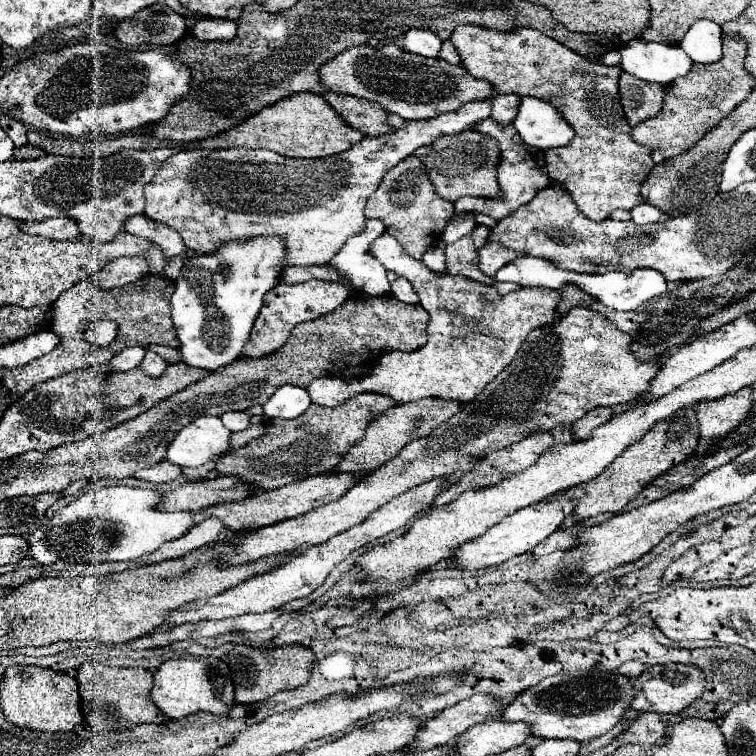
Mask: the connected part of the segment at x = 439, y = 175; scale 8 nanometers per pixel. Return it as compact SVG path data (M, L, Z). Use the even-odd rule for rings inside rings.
M475 130L445 134L437 138L431 144L431 152L423 156L423 166L429 174L435 192L449 202L455 202L461 196L483 196L483 198L499 196L497 164L499 164L499 148L495 140Z

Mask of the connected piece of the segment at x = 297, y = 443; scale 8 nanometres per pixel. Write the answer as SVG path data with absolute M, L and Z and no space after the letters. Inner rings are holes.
M357 394L337 408L311 404L293 420L267 420L263 436L251 440L237 452L217 458L215 470L219 476L237 476L243 482L253 484L253 490L275 490L299 478L325 474L333 470L333 466L341 462L343 454L363 438L369 422L391 406L395 406L395 400L383 394Z

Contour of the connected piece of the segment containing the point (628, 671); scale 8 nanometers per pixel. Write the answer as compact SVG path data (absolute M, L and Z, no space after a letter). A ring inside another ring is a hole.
M631 660L631 662L621 664L617 672L623 674L623 676L627 676L627 678L637 678L643 670L645 670L645 664L641 664L641 662L637 662L637 660Z

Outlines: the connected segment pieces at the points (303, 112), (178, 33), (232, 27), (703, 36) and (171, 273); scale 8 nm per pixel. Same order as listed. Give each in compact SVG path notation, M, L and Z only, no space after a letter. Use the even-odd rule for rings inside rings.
M301 92L285 100L279 100L273 106L263 108L259 114L249 116L245 122L231 128L229 132L223 132L199 142L189 142L191 146L187 148L217 150L217 148L241 146L241 148L253 148L253 150L265 148L291 158L323 158L323 156L345 152L361 140L363 140L363 134L359 134L359 130L351 130L351 126L347 126L343 118L321 96L311 92Z
M163 4L147 6L133 18L123 20L121 26L117 24L113 34L119 42L131 46L171 46L185 36L185 18Z
M201 20L195 22L193 34L197 40L231 40L237 34L237 24L233 20Z
M707 18L693 22L679 46L693 62L717 62L721 58L721 26Z
M175 256L175 258L171 258L171 262L167 262L167 270L165 270L163 274L165 274L167 278L175 280L175 278L179 276L179 272L181 272L183 262L185 262L185 256Z

